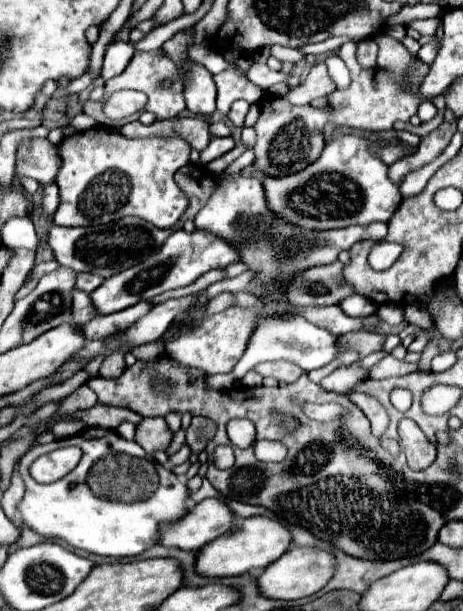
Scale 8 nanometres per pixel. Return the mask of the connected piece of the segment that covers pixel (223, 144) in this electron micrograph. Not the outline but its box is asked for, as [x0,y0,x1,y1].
[200,136,234,164]

